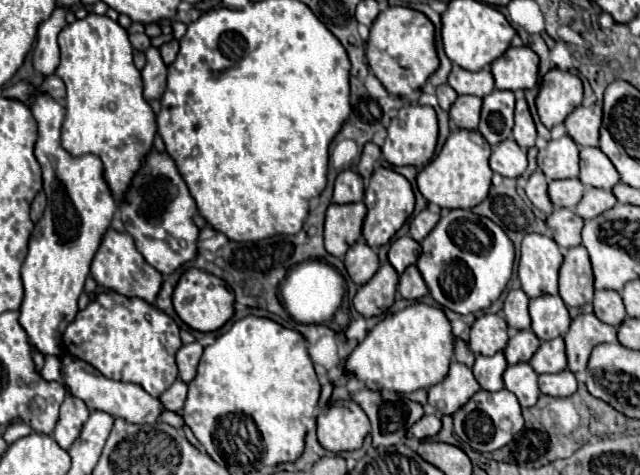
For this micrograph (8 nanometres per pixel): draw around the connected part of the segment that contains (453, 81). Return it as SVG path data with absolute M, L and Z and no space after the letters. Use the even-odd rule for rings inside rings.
M452 65L452 71L448 75L448 85L458 93L458 95L476 95L476 97L486 97L488 93L494 91L494 79L490 69L480 69L480 71L466 71L458 65Z

